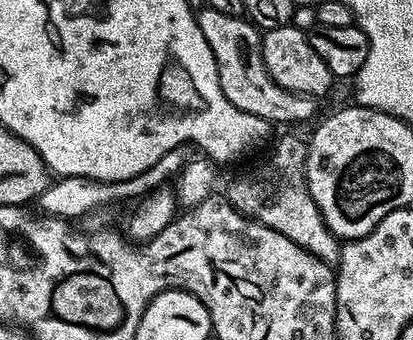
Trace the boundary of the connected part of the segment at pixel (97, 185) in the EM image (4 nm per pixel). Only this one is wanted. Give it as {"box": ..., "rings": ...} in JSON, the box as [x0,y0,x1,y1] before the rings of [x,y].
{"box":[37,147,186,221],"rings":[[[175,147],[165,157],[155,161],[144,173],[139,173],[133,178],[122,179],[117,182],[101,182],[98,179],[85,178],[83,175],[69,175],[58,178],[52,182],[46,190],[42,192],[37,200],[37,205],[44,210],[44,214],[56,218],[65,218],[69,221],[73,217],[81,217],[103,205],[117,203],[119,201],[132,201],[142,198],[144,195],[152,193],[162,188],[169,179],[174,180],[180,171],[186,166],[186,148]]]}

